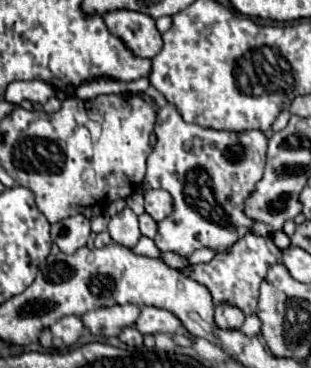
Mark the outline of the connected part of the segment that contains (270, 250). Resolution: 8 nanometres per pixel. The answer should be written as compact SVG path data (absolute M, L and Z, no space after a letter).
M249 233L249 235L245 235L245 239L241 239L233 245L231 253L217 253L211 263L193 265L189 269L183 269L183 273L189 275L191 279L199 281L201 285L205 285L211 291L215 305L231 303L231 305L241 307L245 311L245 315L251 315L257 309L259 287L261 287L269 267L279 261L281 261L281 249L275 247L271 237L259 237L259 235Z

